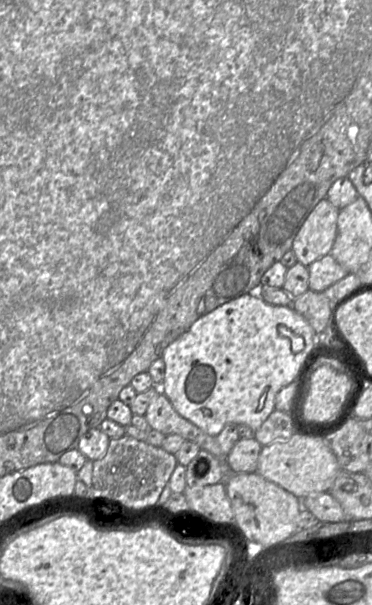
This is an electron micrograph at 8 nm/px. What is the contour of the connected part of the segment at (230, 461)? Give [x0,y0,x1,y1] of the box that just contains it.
[225,439,262,477]

